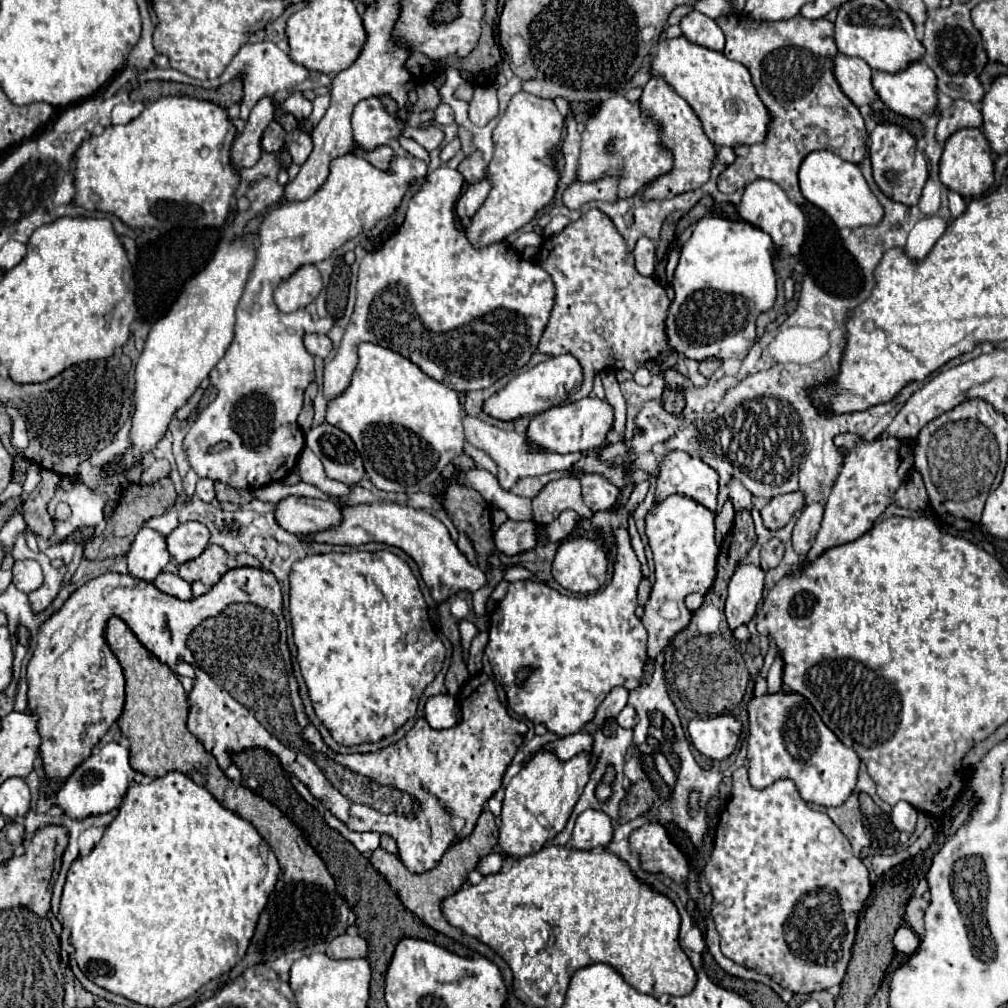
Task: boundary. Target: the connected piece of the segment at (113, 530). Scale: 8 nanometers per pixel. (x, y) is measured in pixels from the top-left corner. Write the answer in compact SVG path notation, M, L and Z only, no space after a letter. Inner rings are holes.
M164 477L152 485L130 485L124 495L122 501L116 507L116 519L110 517L108 519L108 527L104 529L104 533L100 537L96 537L94 541L86 543L86 559L104 559L108 555L126 555L136 533L140 531L140 527L154 515L162 515L166 513L172 505L176 503L176 489L170 477Z

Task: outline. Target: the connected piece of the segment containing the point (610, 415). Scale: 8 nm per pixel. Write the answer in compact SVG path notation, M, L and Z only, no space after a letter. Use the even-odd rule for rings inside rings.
M586 397L574 403L552 407L542 417L532 417L530 427L526 431L526 439L538 445L540 449L552 453L576 453L576 451L584 453L594 447L600 447L612 427L614 427L614 407L606 399Z

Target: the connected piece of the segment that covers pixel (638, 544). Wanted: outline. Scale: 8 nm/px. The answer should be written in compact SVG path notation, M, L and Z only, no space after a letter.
M630 515L628 517L628 533L631 538L632 547L642 565L642 574L644 578L648 578L649 576L649 569L646 561L644 545L641 541L640 535L636 529L636 525L633 519L633 516Z

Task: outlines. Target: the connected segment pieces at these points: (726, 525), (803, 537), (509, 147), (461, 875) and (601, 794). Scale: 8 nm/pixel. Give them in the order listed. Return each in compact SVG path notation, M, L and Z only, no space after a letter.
M726 499L724 507L716 513L716 541L718 543L722 543L722 539L730 531L732 519L734 519L734 505L732 505L732 499Z
M814 503L814 505L806 505L804 511L800 513L796 527L792 531L792 547L798 555L806 555L816 539L816 533L820 529L820 521L824 515L824 507Z
M520 91L512 97L506 113L494 129L494 157L488 165L492 189L482 207L472 217L466 235L474 247L486 247L504 241L510 233L524 227L542 211L556 195L560 171L554 161L554 151L560 143L564 117L552 99L542 99Z
M484 811L484 813L480 815L480 819L478 819L478 823L476 823L476 827L474 827L474 831L472 831L472 835L468 835L466 839L462 839L462 841L458 841L454 847L450 847L450 849L444 853L444 857L440 859L438 867L434 867L434 869L430 869L430 871L426 871L426 873L422 873L422 875L410 873L410 871L402 865L402 861L400 861L396 855L392 855L392 853L388 853L388 851L384 851L384 849L376 849L376 851L372 853L372 857L370 857L370 863L372 863L372 867L388 881L390 889L400 897L400 901L402 901L416 917L420 917L428 927L432 927L432 929L436 929L436 931L440 931L440 933L444 933L444 935L448 935L448 937L452 937L452 939L456 939L456 941L460 941L462 945L470 947L472 951L478 951L480 955L484 955L486 959L490 959L492 963L496 963L500 969L504 969L504 971L502 971L502 977L504 977L508 989L512 991L512 971L510 971L508 963L506 963L498 953L494 953L488 945L484 945L484 943L480 943L478 939L468 937L468 935L464 935L462 931L458 931L456 927L452 927L452 925L444 919L444 915L442 915L442 911L440 911L440 901L442 901L444 897L454 895L454 893L464 885L468 873L476 869L478 861L480 861L482 857L486 857L486 855L494 849L496 843L498 843L496 819L494 819L494 815L492 815L490 811Z
M608 767L606 777L604 777L604 783L600 783L600 785L598 785L598 789L596 789L598 799L608 799L608 797L610 797L610 783L612 783L612 775L614 775L614 769L612 769L612 767Z

